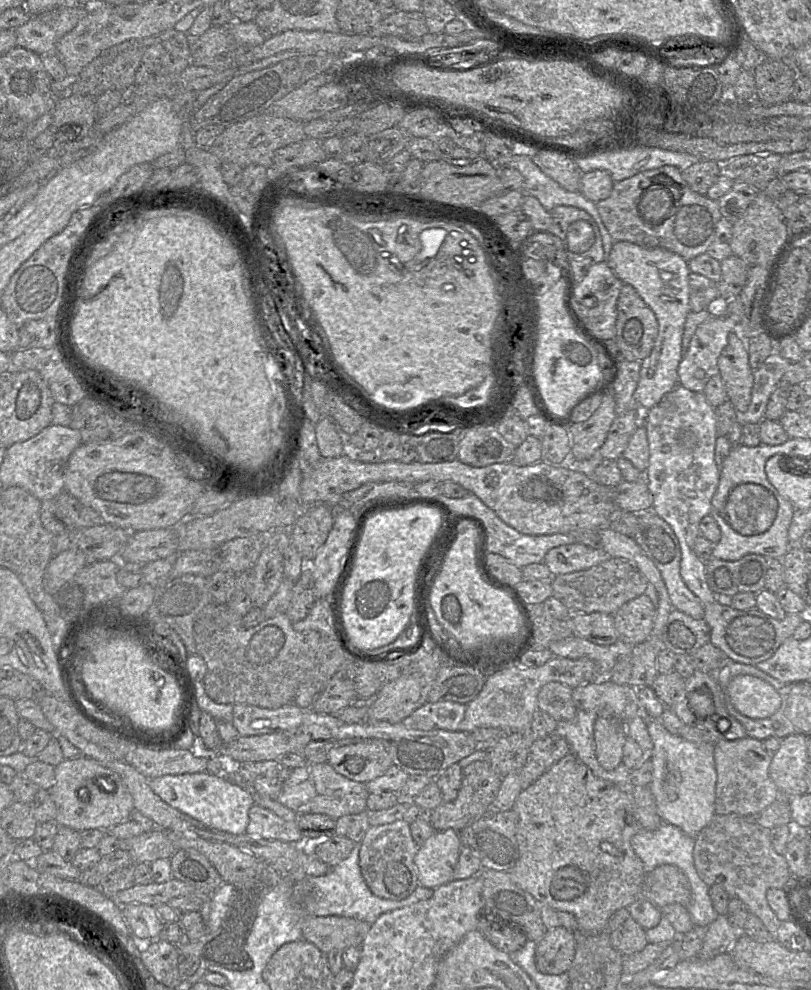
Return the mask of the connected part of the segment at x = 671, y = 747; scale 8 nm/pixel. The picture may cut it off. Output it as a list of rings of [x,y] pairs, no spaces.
[[[647,719],[653,748],[648,753],[653,772],[649,788],[664,823],[696,837],[715,817],[717,773],[713,743],[694,743],[668,732],[659,720]]]

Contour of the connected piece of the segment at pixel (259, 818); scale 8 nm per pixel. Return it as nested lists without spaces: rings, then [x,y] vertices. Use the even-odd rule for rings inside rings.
[[[254,804],[249,810],[249,824],[246,834],[253,837],[262,837],[266,840],[279,840],[282,842],[299,845],[301,850],[302,836],[295,820],[284,820],[272,811]]]

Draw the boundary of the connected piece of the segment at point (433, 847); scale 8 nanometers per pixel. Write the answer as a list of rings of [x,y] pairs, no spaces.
[[[454,829],[434,831],[419,846],[414,858],[420,885],[435,889],[455,880],[454,870],[461,847],[459,831]]]

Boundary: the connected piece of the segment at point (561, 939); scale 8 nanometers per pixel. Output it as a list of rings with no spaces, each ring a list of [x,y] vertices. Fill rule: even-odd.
[[[563,926],[549,929],[537,942],[535,964],[546,974],[568,972],[576,952],[576,932]]]

